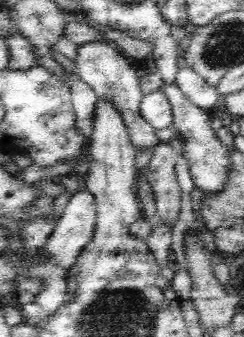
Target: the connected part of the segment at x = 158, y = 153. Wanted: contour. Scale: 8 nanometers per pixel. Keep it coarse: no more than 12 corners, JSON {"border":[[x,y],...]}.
{"border":[[159,143],[143,173],[157,222],[174,229],[182,198],[174,143]]}

